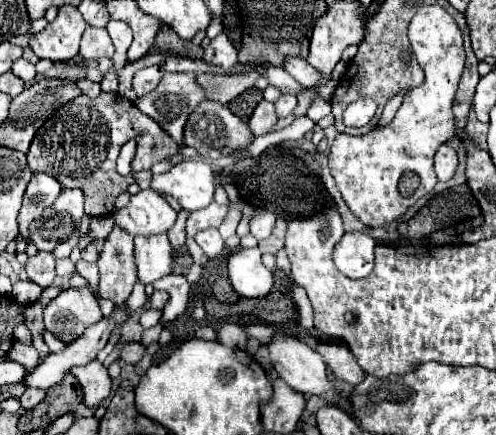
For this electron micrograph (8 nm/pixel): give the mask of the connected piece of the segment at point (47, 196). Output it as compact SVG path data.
M37 173L31 177L25 197L23 197L21 211L19 211L19 235L25 243L31 243L29 223L35 217L39 217L49 205L53 205L59 193L61 193L61 185L57 179L51 179L51 175Z

